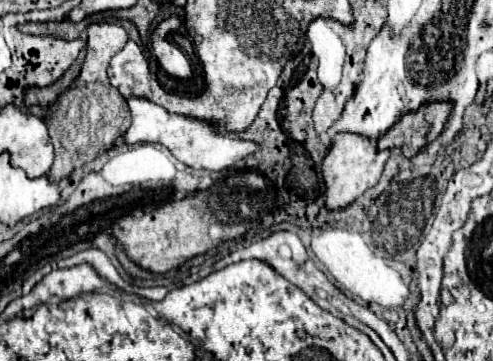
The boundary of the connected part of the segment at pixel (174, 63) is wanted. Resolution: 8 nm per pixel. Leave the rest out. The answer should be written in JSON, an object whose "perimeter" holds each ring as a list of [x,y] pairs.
{"perimeter":[[[174,16],[162,24],[158,24],[158,28],[152,32],[152,48],[154,48],[154,56],[158,58],[160,66],[174,78],[180,80],[188,80],[192,78],[192,66],[186,60],[186,56],[180,52],[180,48],[172,42],[166,40],[166,34],[176,30],[180,26],[180,20]]]}

